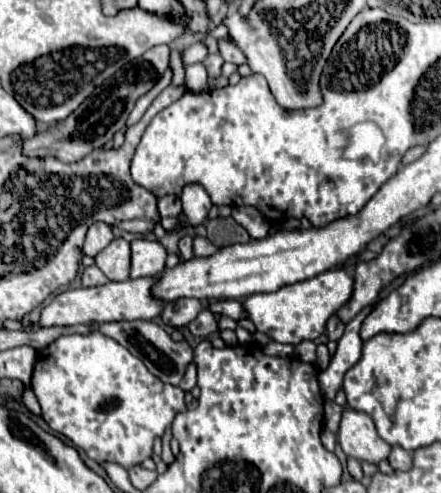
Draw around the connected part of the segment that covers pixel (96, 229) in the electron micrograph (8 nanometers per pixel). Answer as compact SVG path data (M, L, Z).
M94 223L94 225L88 229L88 235L86 235L82 253L94 257L94 255L98 255L112 239L114 239L114 235L112 235L110 225L106 225L106 223Z

